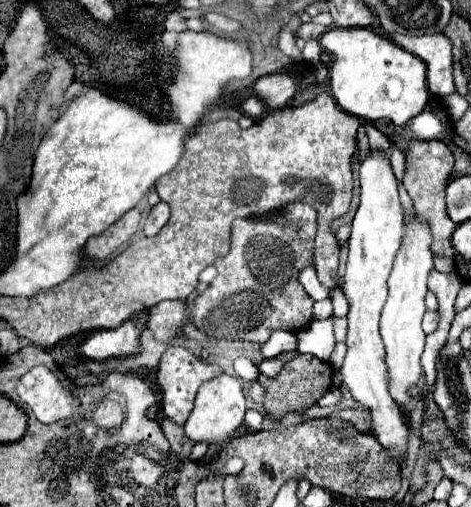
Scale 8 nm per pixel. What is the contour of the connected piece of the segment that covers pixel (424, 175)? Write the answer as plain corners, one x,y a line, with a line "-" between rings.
411,141
407,151
405,151
405,175
403,175
403,185
409,193
409,197
413,199
413,207
417,209
419,215
423,215
429,223
431,223
431,231
433,231
433,253
435,255
443,255
453,259
455,251
451,245
451,235
455,231
455,223
451,221
449,213
447,213
447,201
445,201
445,191
447,185
453,181
453,153
451,149
441,143
441,141

